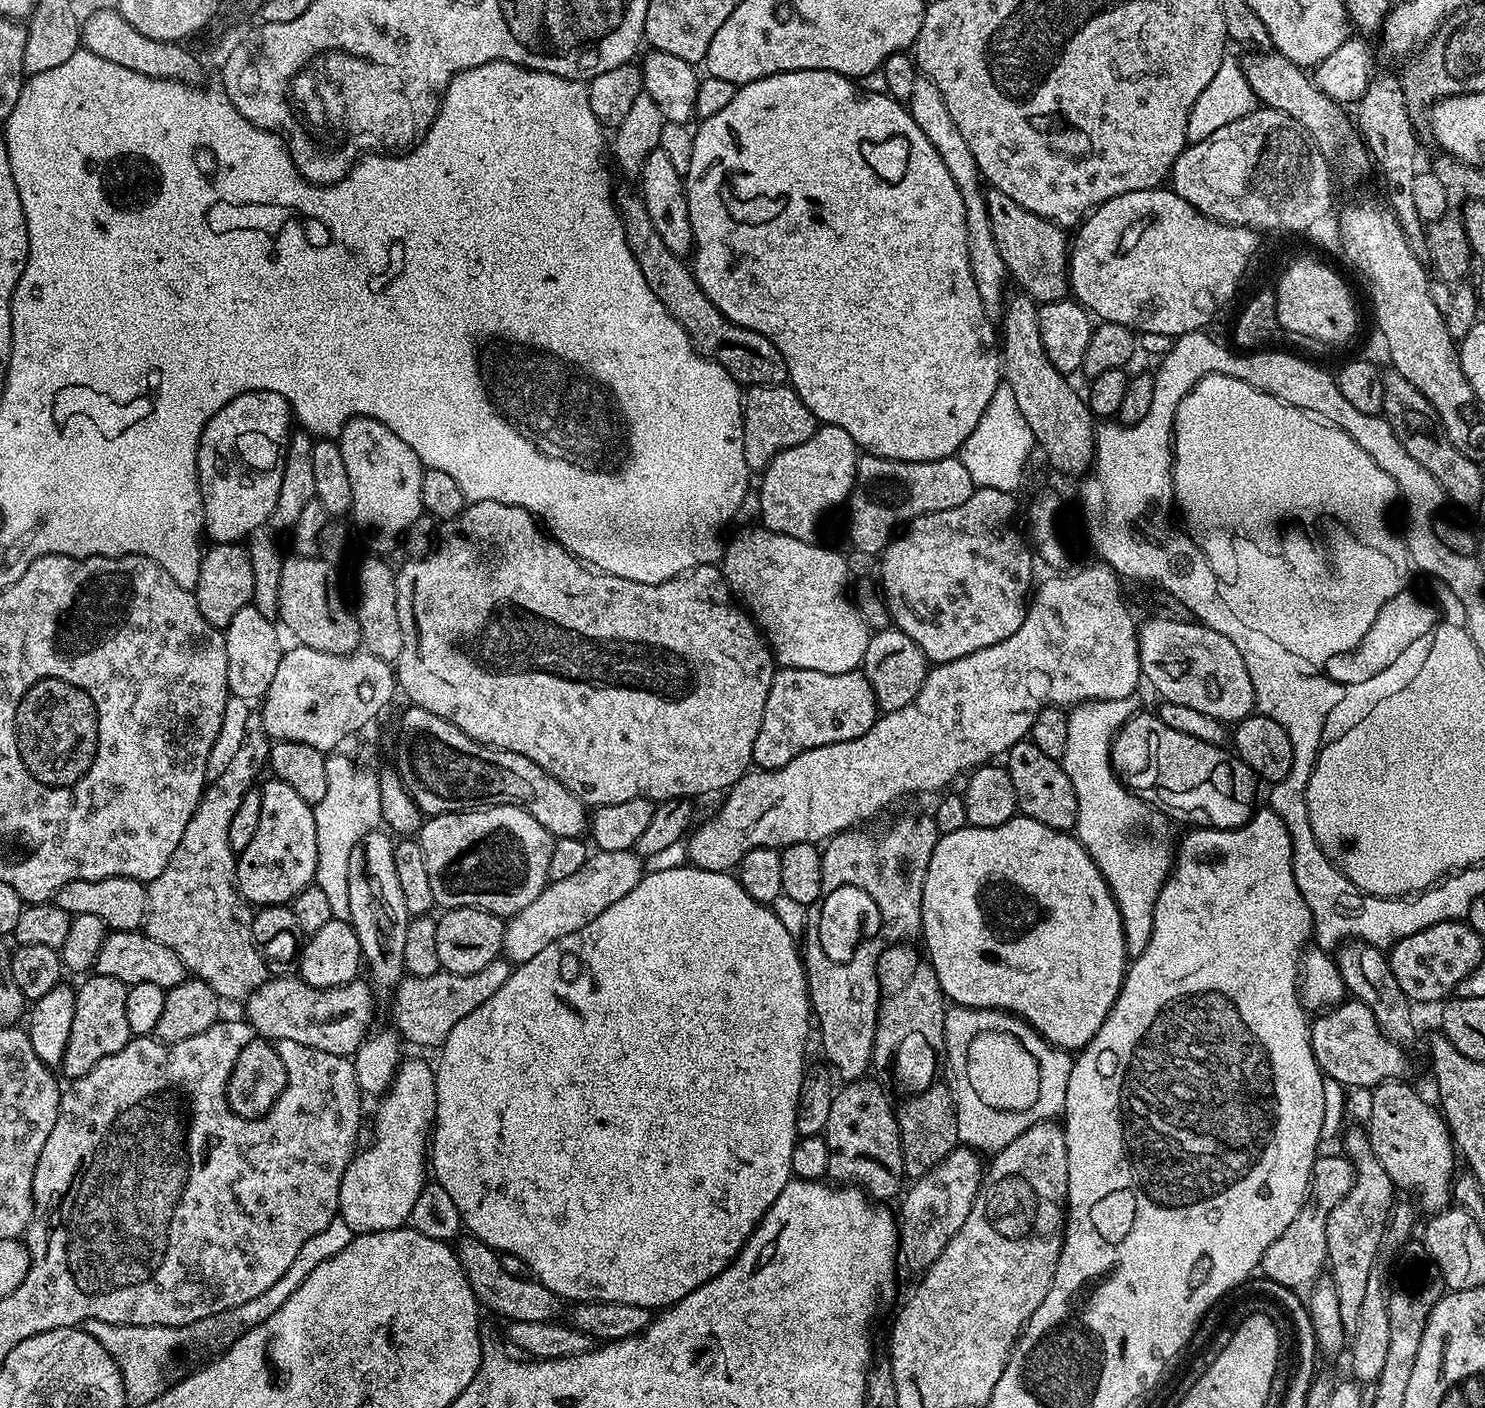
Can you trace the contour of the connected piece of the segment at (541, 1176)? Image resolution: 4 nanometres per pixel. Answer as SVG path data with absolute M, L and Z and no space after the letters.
M681 866L670 870L658 870L648 872L626 898L618 898L614 906L606 906L594 922L586 922L582 930L574 930L574 934L566 934L546 950L534 954L524 964L517 964L512 969L510 978L494 994L494 998L486 998L482 1006L470 1010L466 1018L450 1030L450 1034L444 1039L440 1052L440 1064L435 1065L436 1070L436 1123L430 1132L430 1172L436 1175L435 1183L440 1185L444 1196L453 1200L457 1207L457 1215L460 1216L463 1227L471 1235L480 1239L483 1244L490 1245L497 1253L509 1252L518 1254L526 1266L530 1266L532 1276L545 1284L552 1293L558 1297L564 1296L571 1302L618 1302L619 1304L633 1304L649 1310L663 1310L670 1304L677 1304L686 1294L690 1294L698 1286L710 1282L724 1268L728 1267L740 1248L748 1241L753 1228L760 1223L760 1219L770 1210L774 1198L787 1185L792 1175L792 1155L798 1139L796 1130L796 1107L798 1106L798 1094L802 1090L802 1082L806 1071L804 1064L804 1047L808 1044L808 1020L810 1024L810 1005L808 1003L808 977L804 971L804 961L798 951L797 941L778 922L775 911L767 904L760 904L740 884L735 875L728 872L711 872L695 866Z

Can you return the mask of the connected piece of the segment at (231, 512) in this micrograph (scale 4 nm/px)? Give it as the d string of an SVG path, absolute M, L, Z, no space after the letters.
M243 392L238 398L226 402L226 406L206 422L196 455L196 476L200 479L204 526L213 541L240 542L267 524L278 502L278 490L282 490L282 470L288 457L291 424L294 424L294 416L288 400L273 392Z

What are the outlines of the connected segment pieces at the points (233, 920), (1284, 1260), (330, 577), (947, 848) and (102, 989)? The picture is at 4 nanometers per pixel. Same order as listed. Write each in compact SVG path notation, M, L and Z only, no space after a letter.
M250 730L244 735L242 746L238 746L234 758L230 758L230 766L226 766L226 770L222 770L218 778L207 781L190 822L186 822L186 830L182 830L182 842L178 842L178 850L174 850L166 870L162 870L158 878L149 880L146 884L148 911L144 913L143 932L154 938L154 942L170 946L170 950L174 950L174 954L182 958L185 969L195 979L210 985L217 996L225 1001L243 1001L252 989L257 988L266 979L265 957L256 941L252 939L253 913L236 886L238 856L230 846L230 822L234 822L234 814L242 798L246 798L246 794L257 783L260 771L266 768L269 747L269 737L265 736L263 731Z
M1317 1155L1316 1165L1312 1167L1310 1199L1300 1209L1294 1222L1290 1222L1290 1226L1282 1230L1282 1236L1270 1242L1270 1246L1266 1246L1266 1252L1262 1254L1259 1271L1264 1272L1262 1274L1264 1280L1272 1280L1287 1288L1300 1290L1303 1284L1311 1285L1321 1275L1320 1267L1324 1268L1328 1259L1328 1212L1342 1202L1354 1181L1352 1160L1343 1155L1340 1156Z
M289 555L282 566L282 578L278 590L280 610L279 619L284 619L284 624L297 636L299 643L306 648L313 648L326 654L350 656L361 647L360 627L356 621L356 613L344 601L344 592L340 589L340 580L336 577L337 570L331 563L316 556Z
M1015 815L997 828L966 827L954 830L954 834L940 836L926 870L924 889L922 890L922 941L928 947L927 959L936 971L936 977L945 997L953 1005L962 1008L999 1008L1001 1012L1010 1012L1013 1017L1025 1020L1040 1033L1053 1048L1065 1050L1083 1050L1098 1034L1102 1022L1116 1004L1120 987L1124 984L1126 965L1129 963L1128 944L1124 941L1124 927L1116 899L1104 881L1104 875L1090 858L1088 851L1080 845L1075 835L1067 832L1055 832L1042 822L1034 822L1029 816Z
M99 974L89 975L88 978L84 985L76 988L74 1022L70 1025L70 1038L66 1042L62 1061L62 1069L64 1068L69 1081L90 1074L90 1070L94 1070L94 1066L98 1066L102 1058L118 1054L118 1050L127 1046L132 1036L126 1022L126 994L129 985L118 982L118 978Z

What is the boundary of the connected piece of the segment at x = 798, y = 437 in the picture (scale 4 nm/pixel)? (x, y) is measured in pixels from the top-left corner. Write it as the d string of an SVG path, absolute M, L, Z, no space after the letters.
M788 384L752 386L747 389L744 405L744 453L749 469L763 470L784 448L793 448L816 433L816 415Z

